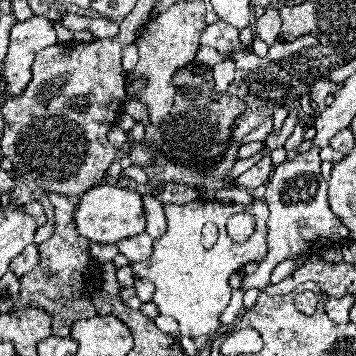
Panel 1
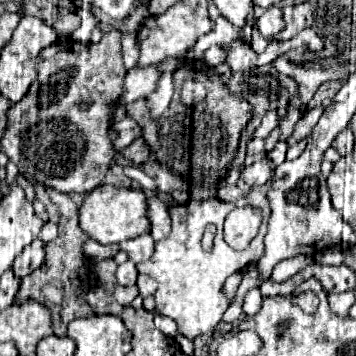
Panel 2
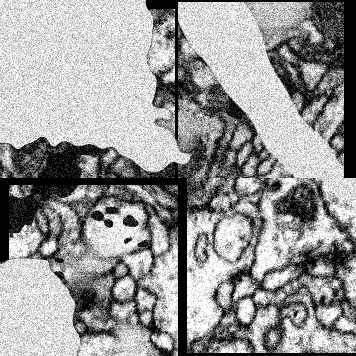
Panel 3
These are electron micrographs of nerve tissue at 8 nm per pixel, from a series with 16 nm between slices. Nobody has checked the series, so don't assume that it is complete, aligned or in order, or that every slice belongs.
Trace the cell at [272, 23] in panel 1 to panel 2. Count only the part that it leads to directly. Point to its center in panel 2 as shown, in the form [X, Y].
[270, 24]

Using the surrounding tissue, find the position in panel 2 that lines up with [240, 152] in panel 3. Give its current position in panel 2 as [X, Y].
[269, 138]

